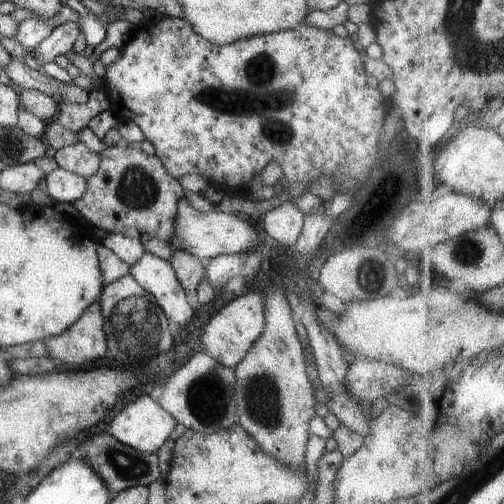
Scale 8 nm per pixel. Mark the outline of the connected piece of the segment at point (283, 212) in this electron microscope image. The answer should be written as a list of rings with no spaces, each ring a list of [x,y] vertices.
[[[283,201],[280,205],[265,212],[263,230],[275,242],[291,248],[301,232],[303,216],[304,214],[295,204]]]

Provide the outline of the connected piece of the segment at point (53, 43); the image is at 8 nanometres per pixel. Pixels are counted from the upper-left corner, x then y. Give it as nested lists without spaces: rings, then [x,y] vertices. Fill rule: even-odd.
[[[65,21],[53,28],[39,44],[32,48],[33,58],[39,70],[43,64],[47,64],[47,62],[53,61],[56,56],[71,50],[78,34],[78,25],[75,22]]]

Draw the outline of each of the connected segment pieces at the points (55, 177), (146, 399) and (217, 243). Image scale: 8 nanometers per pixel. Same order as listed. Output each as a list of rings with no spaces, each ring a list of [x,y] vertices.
[[[57,167],[44,177],[47,195],[57,204],[60,202],[73,202],[84,193],[86,179],[73,172],[67,172]]]
[[[141,395],[109,417],[107,434],[133,450],[149,454],[149,452],[155,452],[167,440],[169,432],[175,427],[175,424],[175,419],[165,412],[157,402],[148,395]]]
[[[185,198],[178,199],[176,214],[173,217],[172,233],[169,238],[173,250],[185,251],[204,262],[219,254],[235,254],[235,252],[255,250],[261,242],[255,228],[251,224],[243,222],[241,218],[236,218],[235,215],[225,212],[199,212],[199,210],[191,208]]]

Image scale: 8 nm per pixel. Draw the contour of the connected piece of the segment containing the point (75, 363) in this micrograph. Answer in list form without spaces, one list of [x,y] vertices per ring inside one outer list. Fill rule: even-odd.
[[[98,300],[91,302],[67,330],[44,342],[47,357],[71,368],[81,368],[99,360],[106,354],[106,342]]]

